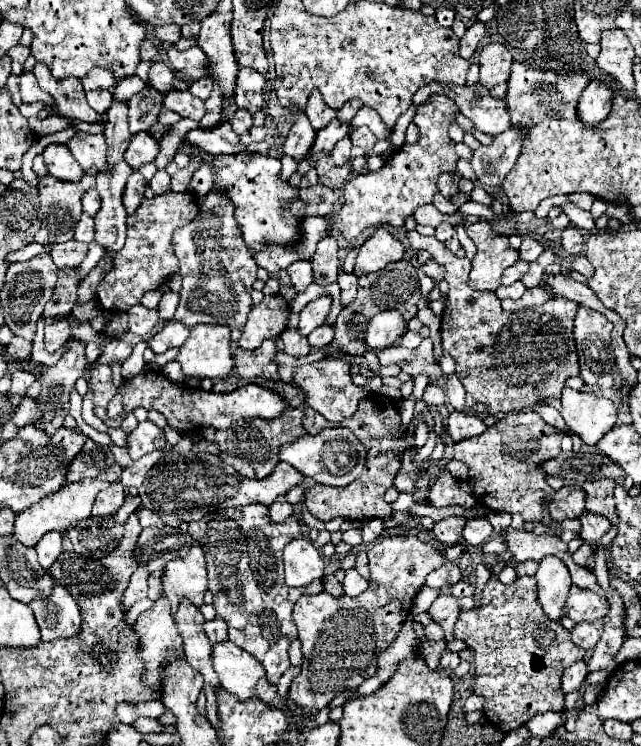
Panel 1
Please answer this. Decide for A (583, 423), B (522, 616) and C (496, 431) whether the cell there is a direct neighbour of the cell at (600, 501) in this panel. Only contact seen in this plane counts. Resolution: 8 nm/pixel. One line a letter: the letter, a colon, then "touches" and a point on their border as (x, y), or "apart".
A: apart
B: apart
C: touches (585, 499)

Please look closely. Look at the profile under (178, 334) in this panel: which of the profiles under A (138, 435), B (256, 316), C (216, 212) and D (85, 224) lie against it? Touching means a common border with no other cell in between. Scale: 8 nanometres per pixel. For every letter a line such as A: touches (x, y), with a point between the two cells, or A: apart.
A: apart
B: apart
C: touches (182, 321)
D: apart

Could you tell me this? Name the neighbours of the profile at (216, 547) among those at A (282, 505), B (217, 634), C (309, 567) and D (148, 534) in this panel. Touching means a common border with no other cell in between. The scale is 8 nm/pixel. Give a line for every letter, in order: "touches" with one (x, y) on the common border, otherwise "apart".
A: touches (277, 521)
B: touches (226, 625)
C: touches (283, 560)
D: touches (191, 536)

